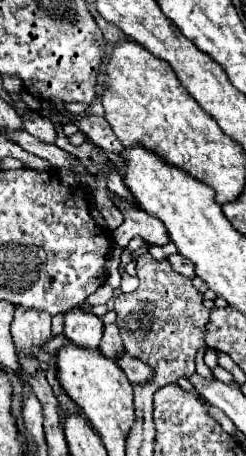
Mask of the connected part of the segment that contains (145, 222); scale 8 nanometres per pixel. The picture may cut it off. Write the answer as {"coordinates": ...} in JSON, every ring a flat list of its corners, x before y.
{"coordinates":[[106,190,108,198,114,202,114,206,124,214,124,222,122,226,118,226,112,236,114,240,126,248,126,244,134,238,134,236,142,236,146,242,150,244,158,244,164,246,168,244,168,232,164,228,164,224,160,224,160,220,148,216,140,206,130,204,126,198,120,198,118,194,114,194,112,190]]}

